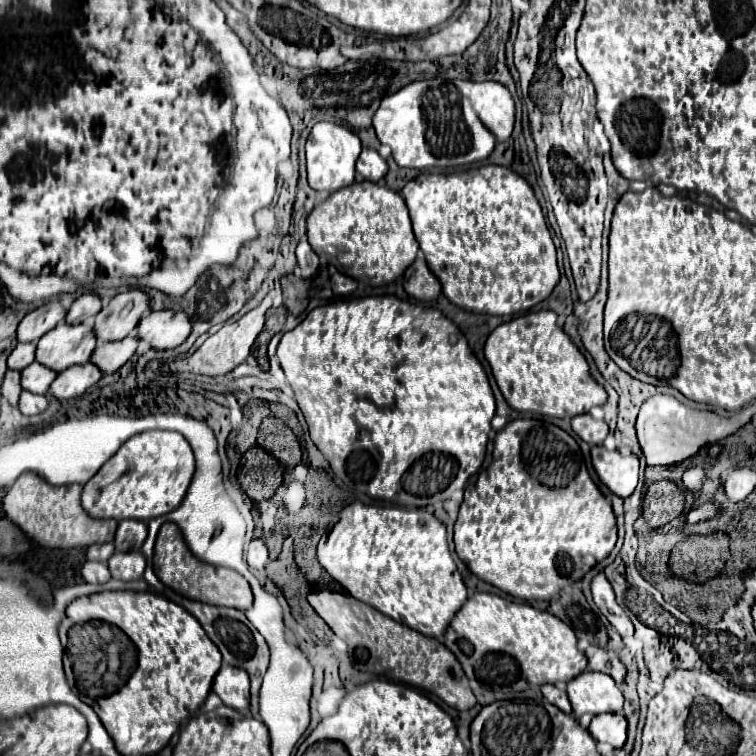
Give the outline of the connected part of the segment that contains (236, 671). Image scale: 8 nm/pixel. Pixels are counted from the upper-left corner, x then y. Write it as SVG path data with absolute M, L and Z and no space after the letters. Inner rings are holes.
M224 664L218 672L218 676L214 678L212 692L216 692L220 696L220 700L230 708L236 708L236 710L246 708L250 704L248 702L250 680L248 680L246 670Z

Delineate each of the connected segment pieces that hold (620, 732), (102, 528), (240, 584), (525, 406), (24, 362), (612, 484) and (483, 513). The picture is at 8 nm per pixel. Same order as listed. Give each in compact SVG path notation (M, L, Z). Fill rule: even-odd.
M598 714L592 718L588 732L596 742L606 742L614 748L622 748L626 742L626 718L624 714Z
M26 472L22 474L14 486L6 488L2 509L28 538L46 548L76 548L76 546L92 546L112 542L118 522L116 520L94 520L80 506L80 484L70 486L52 486L44 482L38 474Z
M172 522L162 524L158 538L156 538L156 546L154 546L154 572L160 578L162 584L170 586L172 590L176 590L182 596L188 596L192 600L198 602L208 602L214 606L228 606L228 608L238 608L248 610L252 606L252 590L250 584L246 582L244 576L240 576L236 570L230 568L216 568L210 566L202 560L198 560L190 550L188 544L184 542L180 528Z
M552 310L532 312L500 324L486 340L486 360L510 408L542 416L578 416L606 402L606 392L588 372L588 362L572 338L558 326Z
M36 342L18 344L12 350L12 354L8 356L8 368L10 370L24 370L28 364L34 362L34 350L36 350Z
M592 446L592 466L600 482L620 498L628 498L638 484L638 458L622 456L618 450Z
M512 420L508 422L500 432L496 432L494 438L494 452L492 452L492 464L486 468L486 474L482 472L476 486L472 490L468 490L464 494L464 502L460 506L460 514L458 520L454 524L454 544L456 544L456 554L458 558L482 580L494 584L496 588L518 596L518 598L550 598L552 594L558 594L564 586L580 580L594 564L602 562L614 548L616 544L616 516L612 512L612 504L602 496L602 492L598 490L598 486L592 482L580 446L576 444L576 440L566 434L564 430L560 430L554 424L546 424L540 420Z

